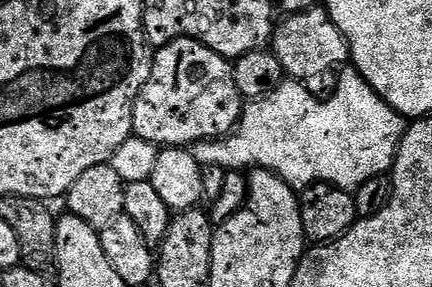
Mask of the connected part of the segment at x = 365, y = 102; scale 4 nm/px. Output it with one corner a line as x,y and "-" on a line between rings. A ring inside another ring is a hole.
355,68
343,71
336,94
323,102
315,98
300,80
286,80
270,96
249,101
243,107
239,123
232,133
213,142
196,142
190,147
194,160
205,168
220,166
226,172
251,171
253,168
272,170
283,182
293,188
307,188
315,182
330,182
333,186
355,192
372,178
383,178
396,163
400,142
404,139
406,120
397,110
390,108
374,88

